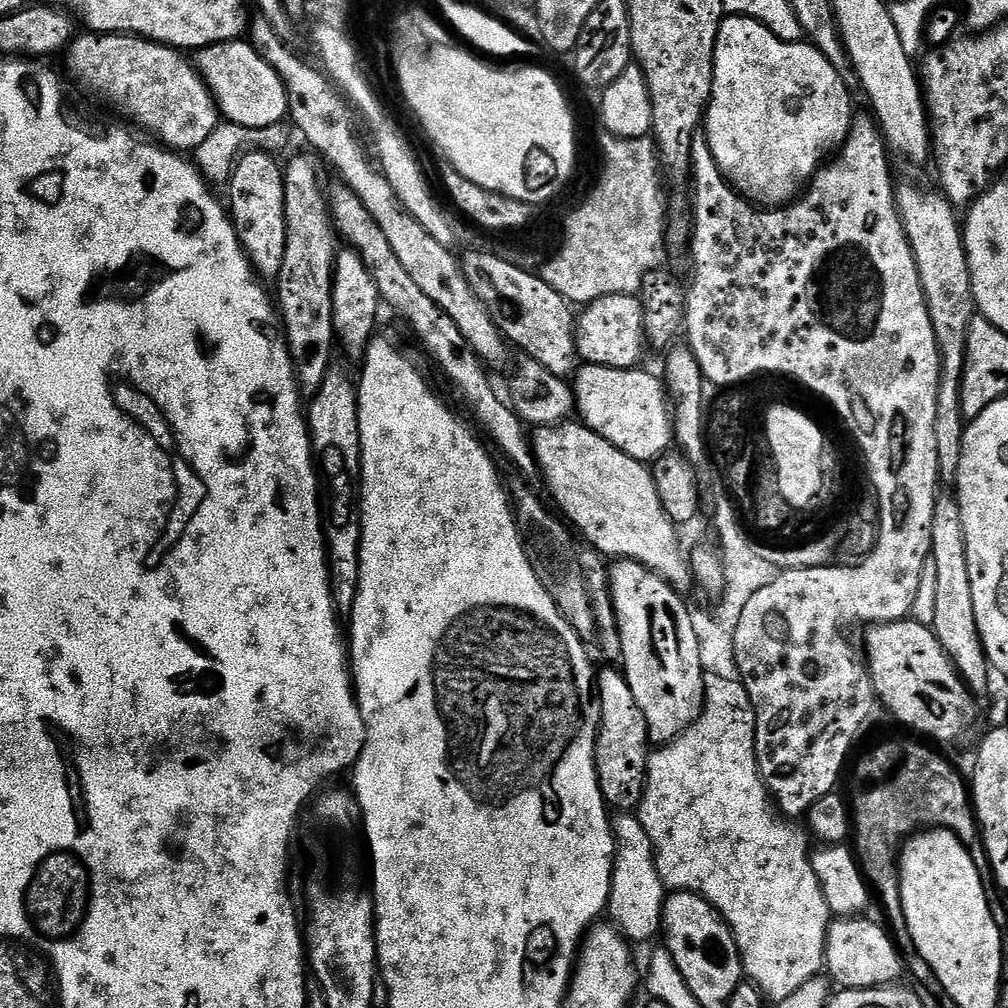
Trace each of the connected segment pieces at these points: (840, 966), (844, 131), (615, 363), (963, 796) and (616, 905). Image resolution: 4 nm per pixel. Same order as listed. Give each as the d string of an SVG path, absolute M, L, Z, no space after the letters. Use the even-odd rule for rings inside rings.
M836 918L829 923L828 937L824 947L824 967L827 975L840 983L841 989L850 988L883 988L897 983L900 975L905 975L906 965L901 957L900 949L896 947L891 935L883 927L879 928L868 918Z
M725 15L720 22L716 49L714 50L714 74L712 75L712 98L708 101L706 109L706 135L708 149L716 160L724 179L744 197L745 200L765 209L787 206L801 195L802 189L815 176L816 171L839 149L852 129L854 111L852 112L853 93L842 82L840 72L826 62L826 58L810 42L793 42L783 40L774 35L769 28L762 26L757 20L748 16Z
M614 294L606 298L598 298L590 302L579 313L575 321L576 330L576 355L584 364L597 364L607 368L635 368L641 362L640 355L646 352L646 341L644 338L644 306L640 303L639 295L623 296Z
M916 744L912 749L903 753L902 759L891 776L873 783L869 792L864 792L856 800L856 812L851 813L850 820L854 825L854 855L864 874L864 879L872 877L872 872L864 872L867 868L898 868L900 850L905 839L921 830L945 828L953 832L957 838L969 846L975 845L978 840L978 825L976 813L972 807L972 798L969 785L952 769L948 760L943 760L936 752Z
M620 814L612 820L612 834L616 837L616 856L612 859L612 885L610 886L610 898L606 909L611 923L615 925L621 936L629 942L635 940L657 939L661 931L660 919L664 913L666 889L662 878L656 869L656 851L652 848L650 834L642 826L639 815Z

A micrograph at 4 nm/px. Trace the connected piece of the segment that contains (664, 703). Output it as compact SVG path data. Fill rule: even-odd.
M617 559L611 565L608 583L612 593L612 608L616 612L616 628L620 632L624 677L628 679L630 690L634 690L634 702L638 702L638 710L642 710L646 718L649 741L656 746L669 744L696 720L702 707L706 673L699 660L698 624L692 621L692 616L684 605L685 597L671 588L657 572L651 572L637 560Z

